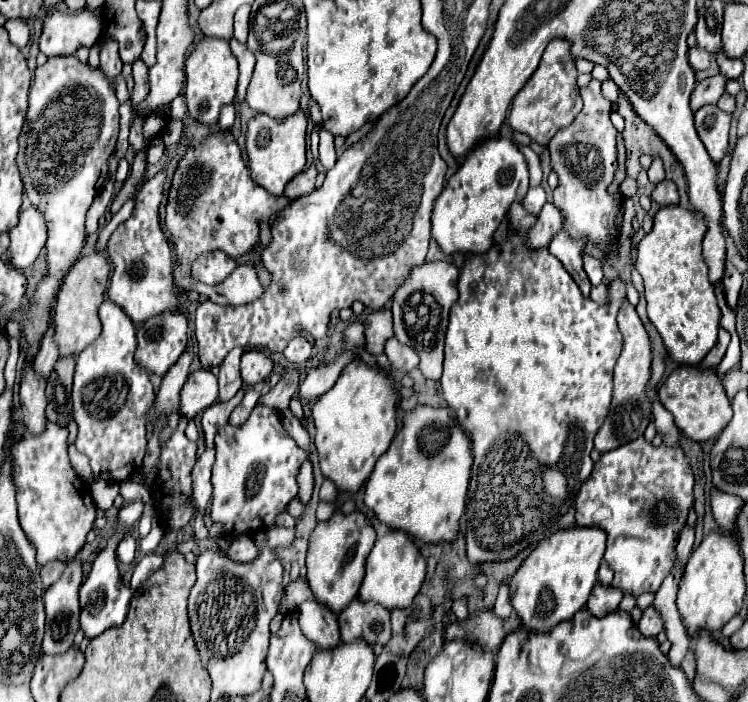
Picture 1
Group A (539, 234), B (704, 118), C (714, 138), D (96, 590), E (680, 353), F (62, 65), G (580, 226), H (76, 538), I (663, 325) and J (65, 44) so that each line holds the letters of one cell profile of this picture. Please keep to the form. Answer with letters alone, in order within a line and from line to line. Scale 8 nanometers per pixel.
A
B C
D
E I
F
G
H
J

